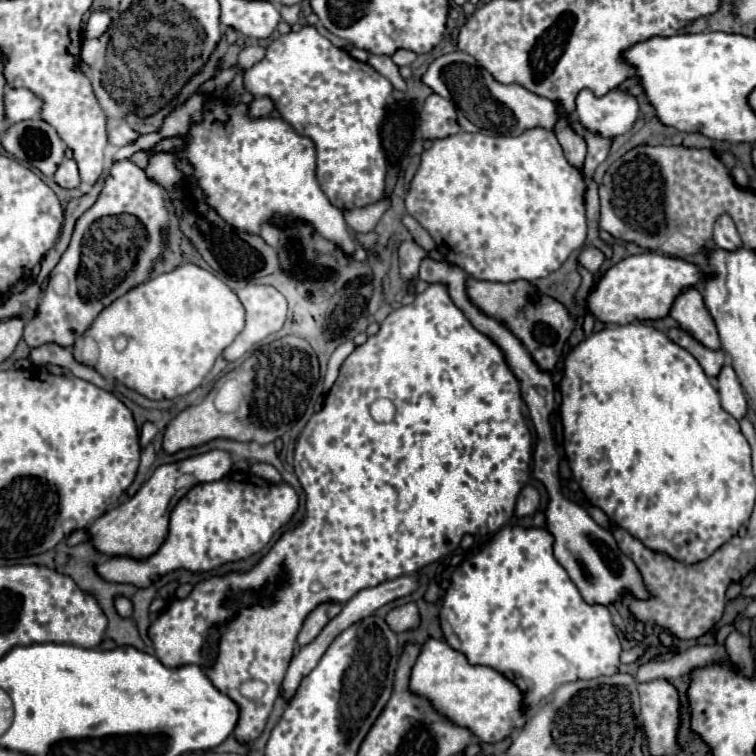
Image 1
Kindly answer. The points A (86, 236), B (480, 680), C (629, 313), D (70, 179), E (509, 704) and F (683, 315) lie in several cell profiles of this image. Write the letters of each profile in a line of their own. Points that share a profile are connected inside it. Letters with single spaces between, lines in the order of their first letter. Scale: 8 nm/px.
A
B E
C
D
F

